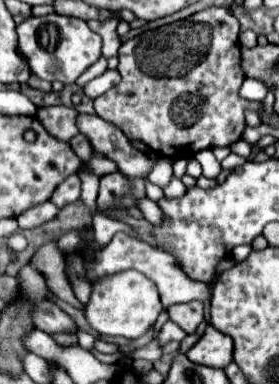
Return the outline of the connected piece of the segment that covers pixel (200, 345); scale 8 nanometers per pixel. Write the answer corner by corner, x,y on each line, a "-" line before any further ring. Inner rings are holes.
209,324
199,342
187,352
187,358
195,364
225,368
233,360
233,340

